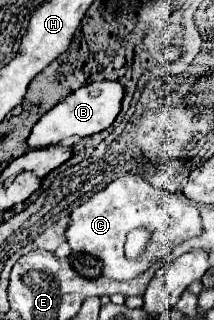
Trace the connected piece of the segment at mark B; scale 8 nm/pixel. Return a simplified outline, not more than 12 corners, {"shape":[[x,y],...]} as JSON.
{"shape":[[92,82],[48,110],[30,148],[106,130],[122,108],[120,82]]}

